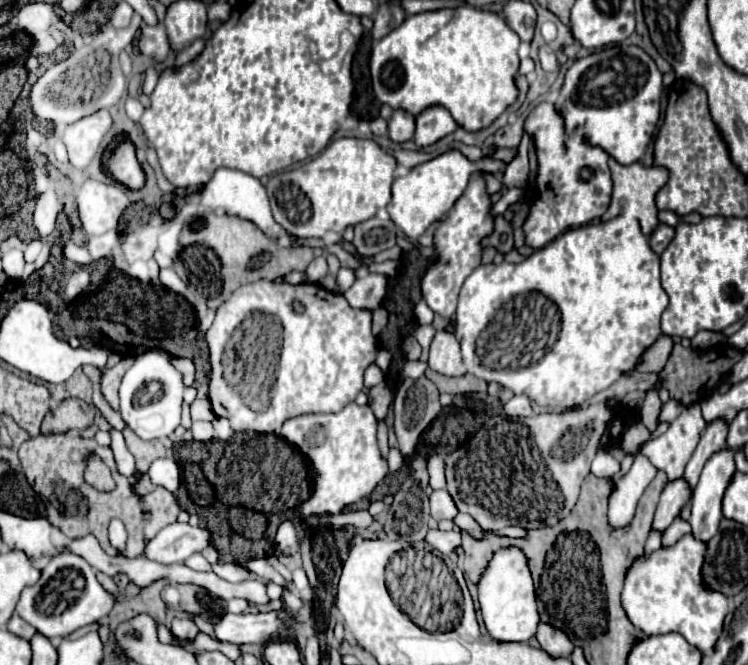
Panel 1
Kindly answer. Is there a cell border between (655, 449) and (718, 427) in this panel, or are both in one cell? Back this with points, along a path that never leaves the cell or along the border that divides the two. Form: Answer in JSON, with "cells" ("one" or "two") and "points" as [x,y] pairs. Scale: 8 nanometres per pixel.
{"cells":"two","points":[[683,477],[686,464],[690,461],[702,434],[705,432],[707,423]]}

